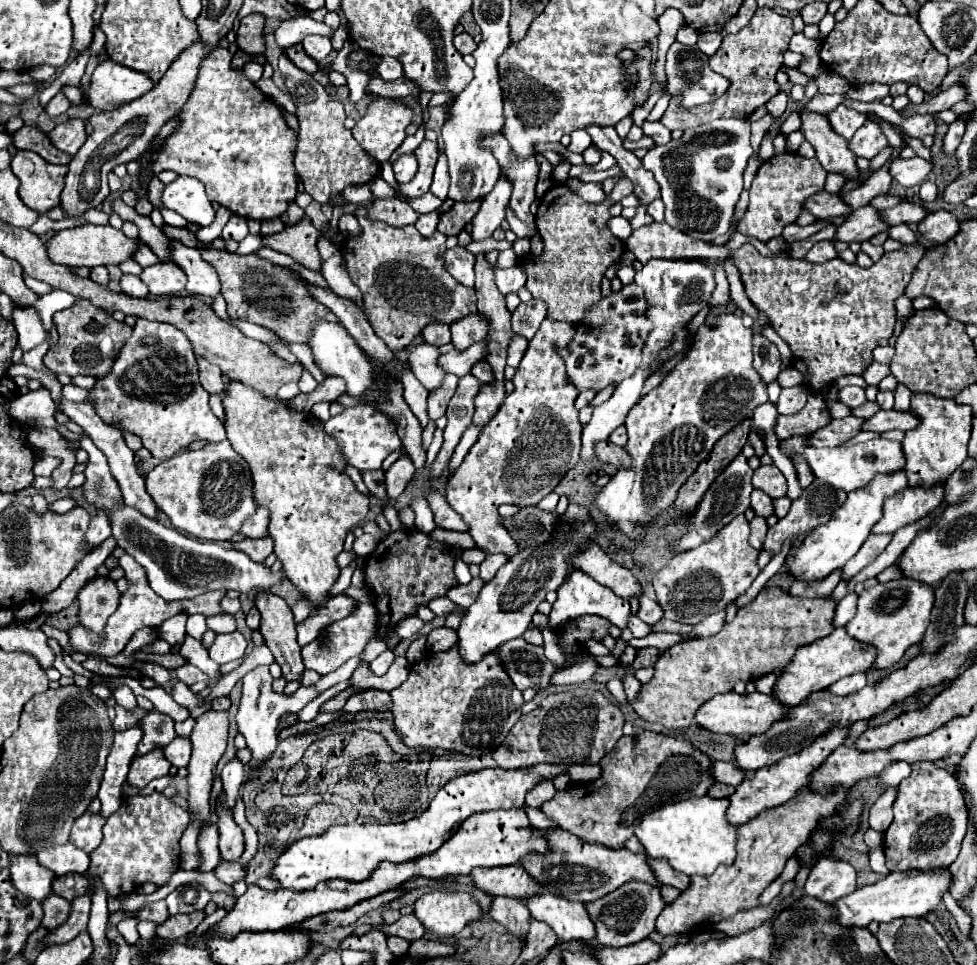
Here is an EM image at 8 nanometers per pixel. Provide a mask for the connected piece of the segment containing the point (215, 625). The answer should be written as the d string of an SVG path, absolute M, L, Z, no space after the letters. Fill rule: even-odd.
M219 614L219 616L213 616L213 618L207 618L207 626L213 628L217 634L231 632L231 630L235 630L235 620L233 620L231 614Z

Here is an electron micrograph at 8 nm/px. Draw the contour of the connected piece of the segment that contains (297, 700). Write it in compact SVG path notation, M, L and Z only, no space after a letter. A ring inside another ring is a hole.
M377 638L370 641L363 652L358 656L350 658L341 665L337 670L322 676L321 679L312 686L301 685L293 696L285 696L284 693L275 694L271 690L271 674L269 674L269 666L257 666L255 670L247 672L243 678L243 696L241 696L241 704L239 704L239 714L237 714L237 724L239 724L239 732L243 734L243 738L247 740L247 748L251 750L251 762L245 766L245 776L247 780L253 780L253 776L257 776L257 772L261 772L261 768L265 768L265 762L269 760L269 756L273 756L273 752L277 750L277 720L283 712L299 712L305 704L315 699L325 690L336 685L339 682L348 680L359 662L364 661L371 663L378 655L388 648L386 641Z

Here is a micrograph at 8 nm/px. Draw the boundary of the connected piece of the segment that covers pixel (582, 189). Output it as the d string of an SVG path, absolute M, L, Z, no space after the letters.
M569 178L565 182L567 186L571 186L585 202L591 202L591 204L599 204L605 200L605 192L601 190L601 184L599 182L591 182L591 184L585 184L585 182L579 182L575 178Z

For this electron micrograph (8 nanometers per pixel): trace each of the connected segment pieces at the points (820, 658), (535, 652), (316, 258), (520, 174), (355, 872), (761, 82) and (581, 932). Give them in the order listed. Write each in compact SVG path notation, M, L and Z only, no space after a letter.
M835 628L829 636L825 636L825 640L821 638L821 640L807 644L805 648L795 652L793 660L783 668L781 676L777 678L771 694L777 696L777 700L783 700L783 704L787 708L793 708L793 706L801 704L815 690L825 690L833 682L837 682L849 674L869 672L873 668L873 662L875 662L875 648L873 646L867 646L867 644L853 640L845 632L845 628Z
M523 638L501 644L501 648L497 648L497 658L519 690L545 690L549 678L555 674L555 666L545 658L543 648L533 646Z
M303 218L299 224L285 228L283 232L263 236L263 246L291 256L295 262L309 270L321 270L321 256L317 252L319 232L309 218Z
M501 132L497 134L499 136L489 136L489 140L485 140L485 148L489 148L493 156L497 156L497 162L501 164L501 176L505 176L505 180L513 184L509 206L513 208L515 216L531 224L535 222L535 216L531 214L529 206L535 200L535 186L537 186L537 174L539 174L537 160L535 156L517 160L517 156L509 152L509 142L505 140L505 136L501 136Z
M535 764L517 770L487 768L473 774L457 776L435 794L429 808L417 818L401 824L337 824L319 836L305 836L297 840L277 858L273 870L269 872L269 878L277 880L281 888L291 888L295 892L311 890L319 882L335 878L349 882L367 880L375 872L377 864L385 860L401 864L405 860L417 860L435 852L475 812L521 808L525 804L525 794L529 792L529 788L533 788L541 780L553 780L565 772L567 768L563 764Z
M757 8L751 22L741 32L725 36L721 48L709 58L711 70L715 70L717 74L723 74L725 78L731 80L729 90L715 102L701 104L701 106L689 110L679 109L681 94L671 96L669 108L663 114L661 124L667 126L669 130L675 130L675 128L685 130L687 126L699 126L699 124L705 124L705 122L717 120L717 118L733 118L733 116L749 118L761 104L767 104L779 92L775 74L783 66L783 54L785 54L793 34L795 32L793 32L789 16L781 16L769 8Z
M553 894L533 896L523 902L535 920L541 920L555 930L559 942L595 942L595 924L587 914L585 904Z

